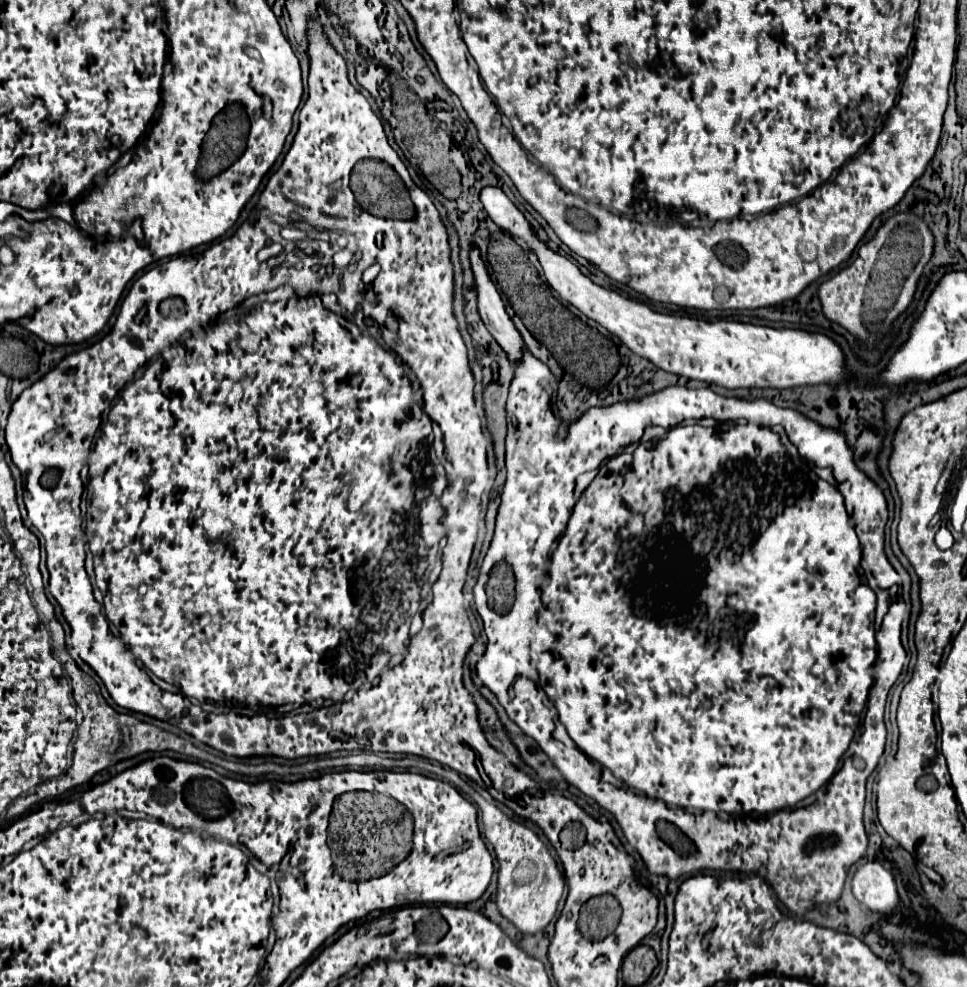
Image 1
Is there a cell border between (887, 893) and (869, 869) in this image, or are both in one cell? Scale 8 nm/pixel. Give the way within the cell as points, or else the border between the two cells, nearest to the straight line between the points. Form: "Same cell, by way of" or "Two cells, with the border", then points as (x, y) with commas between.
Same cell, by way of (873, 884)

